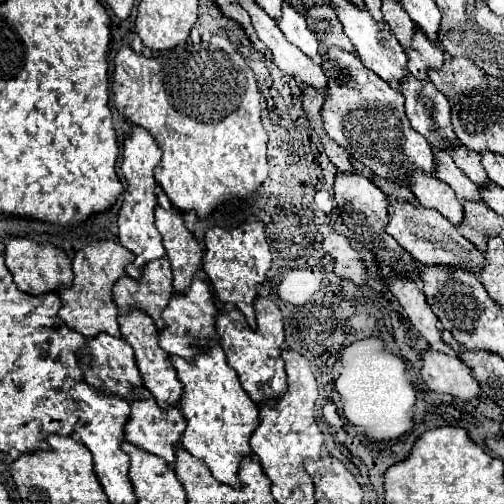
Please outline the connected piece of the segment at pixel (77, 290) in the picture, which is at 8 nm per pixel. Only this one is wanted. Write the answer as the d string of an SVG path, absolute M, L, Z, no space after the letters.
M98 240L98 242L84 246L82 250L78 250L72 260L74 282L70 286L60 288L60 292L58 292L58 296L62 300L62 308L58 310L58 316L70 328L74 328L76 332L80 332L84 336L98 334L98 332L108 332L112 336L120 336L118 320L116 320L118 308L112 302L112 286L120 276L124 276L124 268L132 260L134 260L134 256L114 240Z

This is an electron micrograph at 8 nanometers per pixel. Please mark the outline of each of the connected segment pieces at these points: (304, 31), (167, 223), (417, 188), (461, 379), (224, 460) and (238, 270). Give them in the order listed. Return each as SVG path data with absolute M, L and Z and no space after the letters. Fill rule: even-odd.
M284 4L282 10L282 18L278 20L280 30L284 32L284 36L288 38L288 42L292 42L294 46L298 46L304 54L308 54L314 62L320 62L320 54L318 54L318 40L316 36L310 32L304 16L298 14L294 8Z
M174 206L170 210L158 208L156 228L162 234L166 256L172 264L174 292L184 292L190 286L194 272L200 268L202 250L188 228L184 228L182 212Z
M412 172L412 192L422 206L438 210L454 226L458 226L464 220L464 208L456 200L456 194L448 184L444 184L436 176L424 176L422 172Z
M424 352L424 366L420 374L426 386L434 392L444 392L462 400L474 400L482 392L472 370L460 362L460 358L452 358L442 352Z
M220 344L194 348L192 360L180 356L170 356L170 360L178 372L178 380L184 384L180 410L186 420L186 430L182 432L180 444L192 456L200 458L216 480L236 486L240 458L252 454L248 440L258 424L258 406L244 392L236 370L228 366Z
M256 220L254 224L238 224L232 228L212 226L206 230L204 236L206 254L204 254L204 272L208 274L216 296L222 302L236 304L236 308L246 316L248 324L254 328L254 300L256 300L256 286L266 280L266 272L272 262L270 244L264 232L264 222Z

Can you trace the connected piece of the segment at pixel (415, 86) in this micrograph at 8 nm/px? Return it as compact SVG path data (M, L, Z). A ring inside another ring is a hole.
M408 74L404 78L404 84L400 84L400 92L406 98L406 116L410 120L410 126L422 134L434 150L444 150L448 154L452 154L452 150L456 150L460 146L460 140L452 128L452 110L448 104L448 98L436 90L436 86L432 82L424 82L424 86L420 84L420 80L416 80L412 74Z

